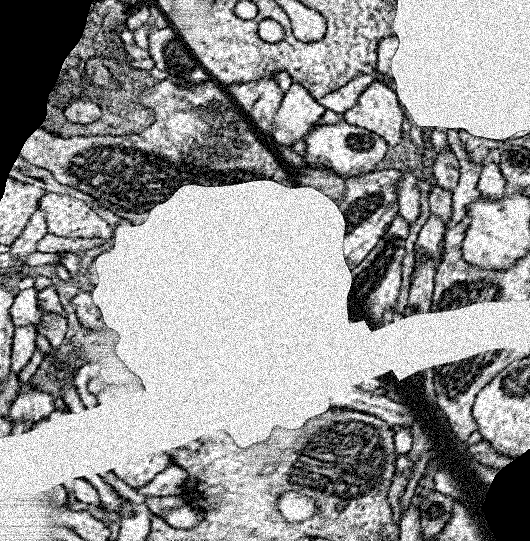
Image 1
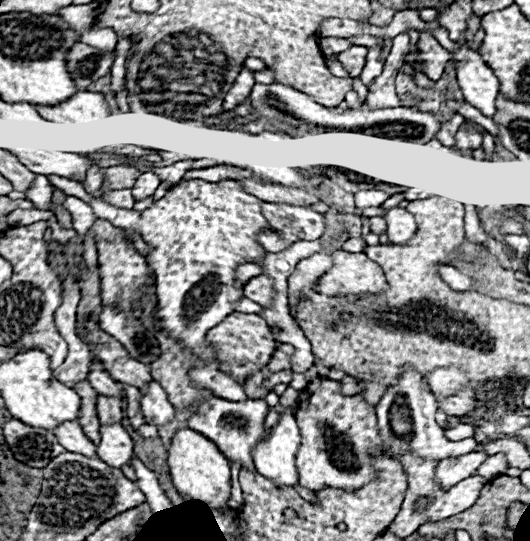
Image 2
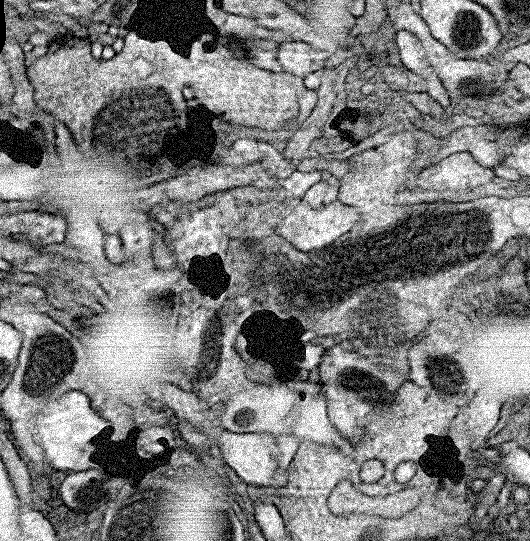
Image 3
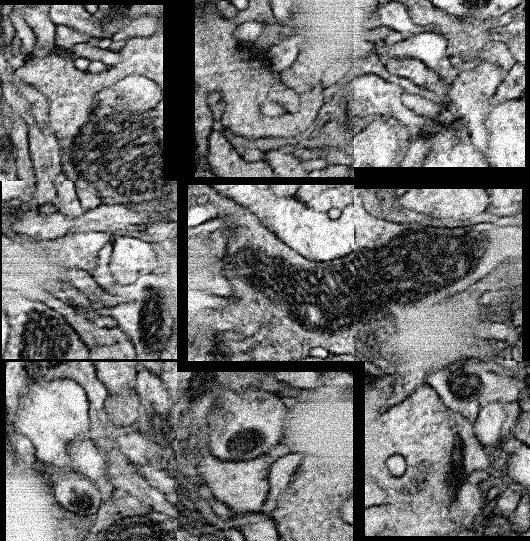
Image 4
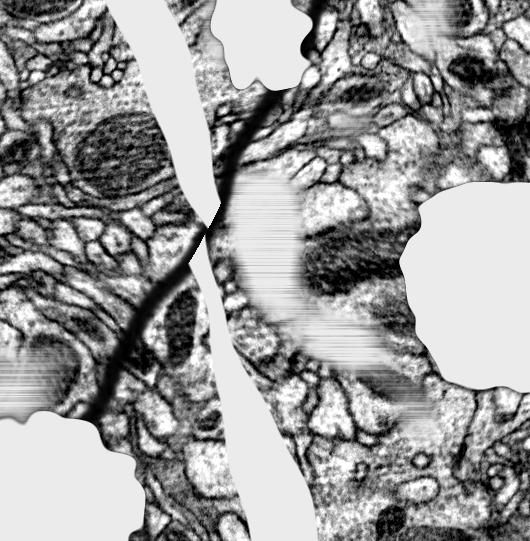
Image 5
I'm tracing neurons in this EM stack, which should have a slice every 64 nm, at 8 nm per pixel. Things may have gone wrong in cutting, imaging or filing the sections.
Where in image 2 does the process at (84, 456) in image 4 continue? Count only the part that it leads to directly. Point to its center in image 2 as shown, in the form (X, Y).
(70, 435)

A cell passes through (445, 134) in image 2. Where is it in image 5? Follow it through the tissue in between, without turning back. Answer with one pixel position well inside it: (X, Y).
(410, 98)

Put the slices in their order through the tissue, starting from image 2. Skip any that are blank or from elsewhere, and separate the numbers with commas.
2, 5, 3, 1, 4

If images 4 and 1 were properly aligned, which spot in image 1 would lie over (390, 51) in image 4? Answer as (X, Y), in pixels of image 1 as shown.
(53, 331)

